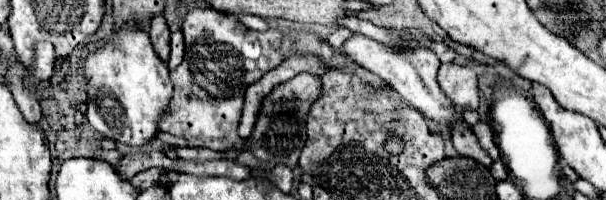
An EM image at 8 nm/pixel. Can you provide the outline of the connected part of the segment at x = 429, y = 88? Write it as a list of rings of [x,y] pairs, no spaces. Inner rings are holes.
[[[355,34],[353,38],[349,38],[343,44],[343,52],[359,66],[367,68],[369,72],[377,74],[381,80],[385,80],[391,88],[395,88],[401,98],[405,100],[405,104],[409,104],[411,108],[419,110],[425,118],[443,124],[443,126],[451,126],[463,120],[463,114],[453,106],[453,102],[447,98],[447,94],[443,94],[439,82],[437,82],[437,70],[439,70],[439,58],[429,52],[427,48],[417,48],[417,50],[395,50],[391,46],[379,44],[367,36]]]

